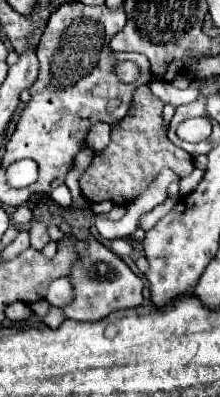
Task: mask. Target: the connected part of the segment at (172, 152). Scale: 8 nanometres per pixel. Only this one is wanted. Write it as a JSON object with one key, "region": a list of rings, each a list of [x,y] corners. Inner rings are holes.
{"region":[[[139,86],[135,90],[129,114],[111,130],[109,148],[97,154],[91,166],[83,172],[79,180],[81,192],[89,202],[111,200],[117,206],[125,206],[141,196],[163,168],[171,168],[177,176],[185,178],[195,166],[193,158],[167,138],[163,128],[163,102],[149,90],[149,86]]]}

